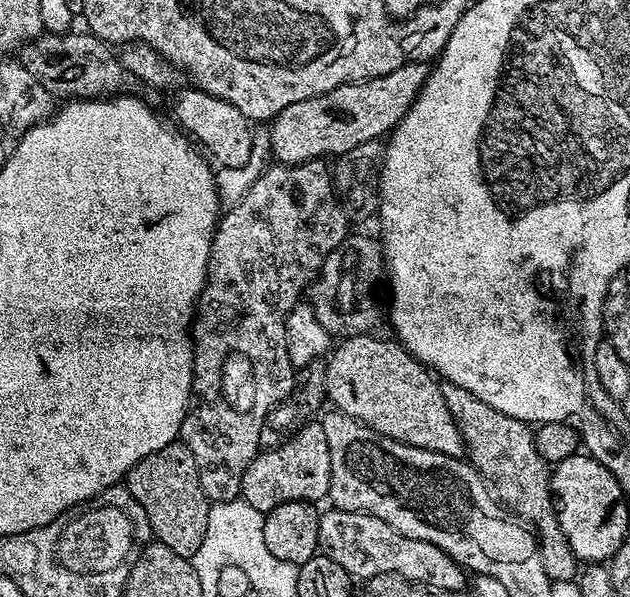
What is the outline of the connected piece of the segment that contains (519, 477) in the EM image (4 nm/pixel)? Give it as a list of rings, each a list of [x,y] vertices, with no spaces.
[[[456,385],[456,401],[448,401],[460,427],[468,438],[472,456],[468,458],[471,468],[480,472],[480,477],[492,488],[492,493],[508,509],[526,517],[533,525],[535,541],[540,544],[540,562],[546,575],[554,581],[576,581],[578,559],[562,535],[562,527],[552,505],[550,488],[550,465],[539,457],[533,441],[533,430],[528,427],[505,429],[510,419],[502,411],[494,411],[478,395],[470,395],[466,387]]]

